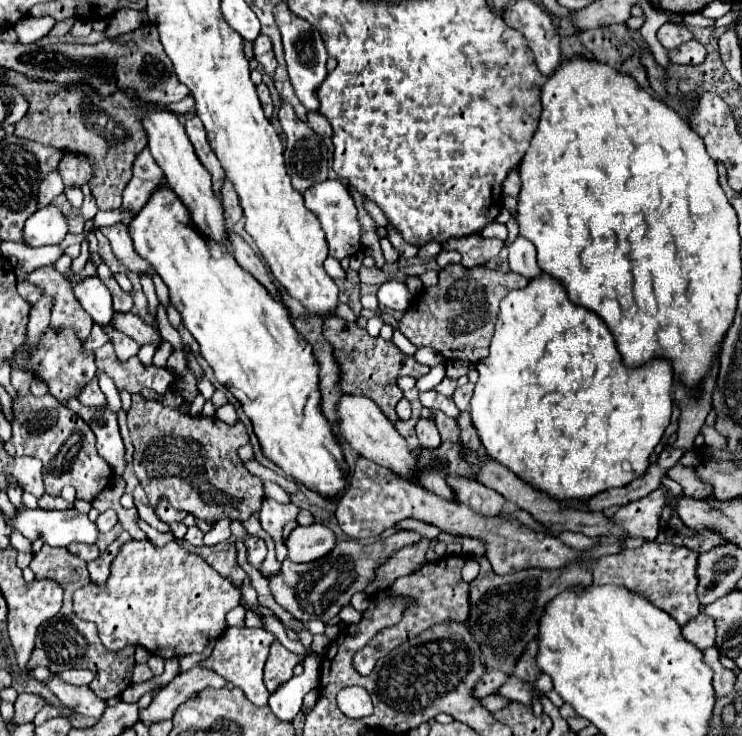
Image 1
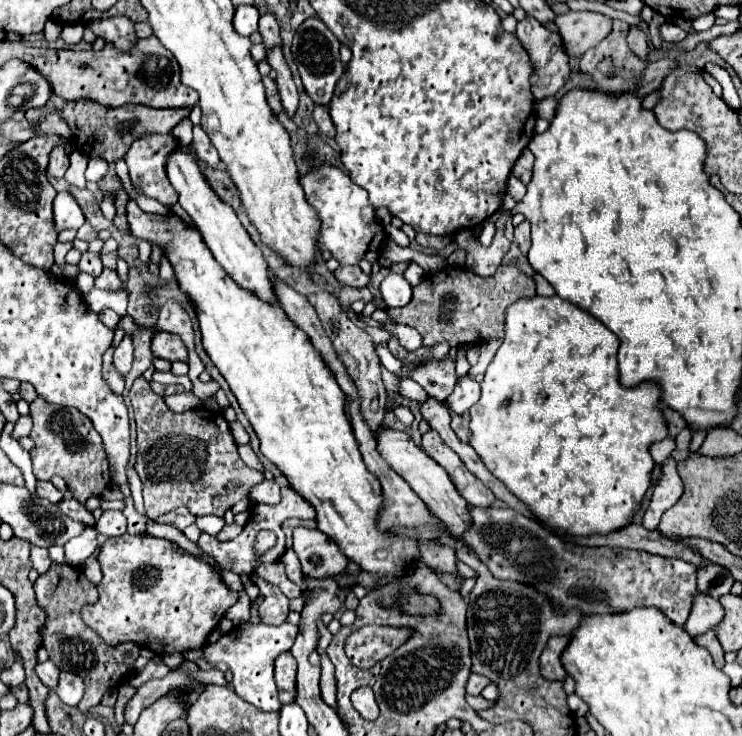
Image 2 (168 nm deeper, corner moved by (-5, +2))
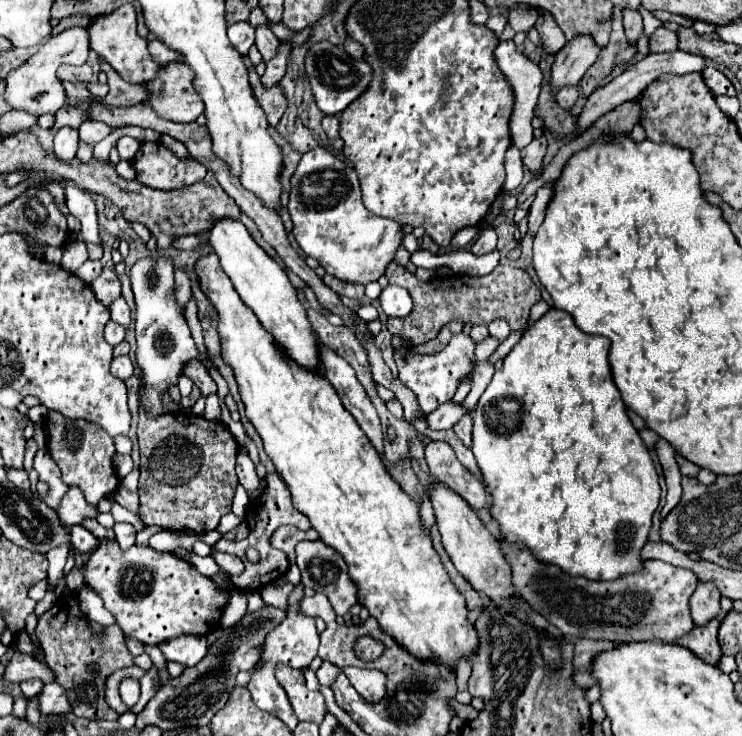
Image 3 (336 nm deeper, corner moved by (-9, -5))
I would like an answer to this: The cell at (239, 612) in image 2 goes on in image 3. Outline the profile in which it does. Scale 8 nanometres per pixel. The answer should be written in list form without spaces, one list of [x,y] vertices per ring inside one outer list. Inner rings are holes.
[[[230,591],[230,603],[226,603],[224,607],[224,615],[222,615],[222,621],[220,625],[222,627],[230,627],[232,623],[240,621],[244,615],[246,615],[246,595],[240,595],[240,591]]]

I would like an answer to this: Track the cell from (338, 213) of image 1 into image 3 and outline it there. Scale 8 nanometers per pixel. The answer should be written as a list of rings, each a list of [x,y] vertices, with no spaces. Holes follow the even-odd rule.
[[[316,147],[302,155],[290,185],[288,213],[294,223],[294,239],[304,255],[314,257],[326,273],[340,281],[360,285],[378,281],[402,245],[404,233],[400,223],[372,215],[362,205],[360,181],[352,163],[338,159],[326,147]]]

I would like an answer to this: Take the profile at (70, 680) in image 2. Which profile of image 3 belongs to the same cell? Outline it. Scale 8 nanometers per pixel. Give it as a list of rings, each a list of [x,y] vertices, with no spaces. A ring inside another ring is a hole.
[[[48,683],[38,695],[38,711],[42,715],[66,715],[70,713],[64,689],[58,683]]]

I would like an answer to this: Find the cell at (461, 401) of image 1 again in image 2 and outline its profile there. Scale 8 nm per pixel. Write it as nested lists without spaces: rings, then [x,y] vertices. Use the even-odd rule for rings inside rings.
[[[464,376],[458,380],[452,396],[448,396],[448,406],[452,412],[456,414],[464,414],[466,410],[470,410],[472,404],[476,404],[480,398],[480,384],[470,378],[470,376]]]

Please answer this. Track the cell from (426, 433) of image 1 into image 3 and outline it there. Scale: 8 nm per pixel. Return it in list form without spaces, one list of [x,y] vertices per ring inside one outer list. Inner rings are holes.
[[[430,441],[426,445],[426,463],[430,475],[438,483],[456,491],[472,509],[480,509],[488,503],[488,493],[484,491],[480,479],[466,467],[462,467],[462,463],[456,459],[452,447],[446,441]]]

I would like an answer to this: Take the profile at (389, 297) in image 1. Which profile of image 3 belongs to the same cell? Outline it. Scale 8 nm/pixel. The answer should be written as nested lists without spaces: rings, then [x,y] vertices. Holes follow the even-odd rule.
[[[400,285],[384,287],[378,301],[388,317],[404,317],[408,315],[408,311],[412,311],[412,299],[408,291]]]

